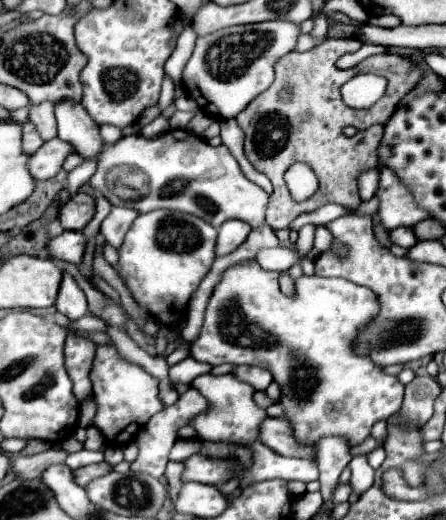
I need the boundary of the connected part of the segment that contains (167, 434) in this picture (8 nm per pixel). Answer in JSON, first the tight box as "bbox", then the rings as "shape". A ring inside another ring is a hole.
{"bbox":[131,388,207,478],"shape":[[[189,388],[187,392],[183,392],[179,396],[179,400],[169,406],[169,408],[163,408],[161,412],[157,412],[147,424],[145,428],[141,428],[141,432],[137,434],[137,446],[139,446],[139,456],[137,460],[131,464],[131,470],[135,472],[147,472],[155,478],[161,478],[163,472],[165,472],[165,466],[169,462],[169,450],[173,446],[173,442],[177,440],[177,430],[181,426],[185,426],[197,412],[203,412],[207,408],[207,400],[195,390],[195,388]]]}

